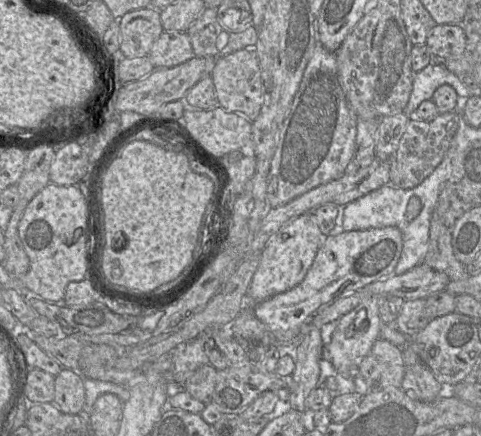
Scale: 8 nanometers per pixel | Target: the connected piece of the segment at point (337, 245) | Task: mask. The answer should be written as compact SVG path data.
M390 226L327 235L304 279L292 289L259 303L254 310L255 316L271 332L298 330L317 310L342 294L391 276L400 258L402 246L402 233Z

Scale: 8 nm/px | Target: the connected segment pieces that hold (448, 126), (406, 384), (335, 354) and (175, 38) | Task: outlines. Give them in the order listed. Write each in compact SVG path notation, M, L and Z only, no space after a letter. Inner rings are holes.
M459 113L438 114L432 121L410 118L398 148L391 157L390 184L401 189L412 189L421 184L442 162L459 125Z
M422 362L406 367L401 388L420 401L431 402L439 397L442 384Z
M371 296L337 321L331 342L323 345L323 359L332 364L336 373L357 371L360 360L369 353L373 344L381 337L378 305L379 297Z
M164 30L148 57L155 68L170 68L192 59L195 54L187 32Z

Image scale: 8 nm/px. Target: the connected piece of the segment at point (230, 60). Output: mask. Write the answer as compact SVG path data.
M244 48L217 59L211 73L218 105L225 111L238 113L253 122L263 105L263 83L259 61L253 48Z

